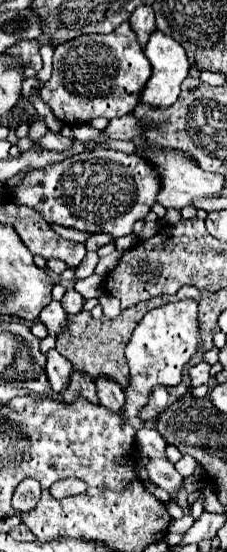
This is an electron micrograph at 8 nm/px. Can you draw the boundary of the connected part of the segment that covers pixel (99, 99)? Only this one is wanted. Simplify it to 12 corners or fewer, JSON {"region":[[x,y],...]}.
{"region":[[125,21],[57,45],[41,99],[67,125],[111,121],[139,139],[127,113],[151,63]]}

